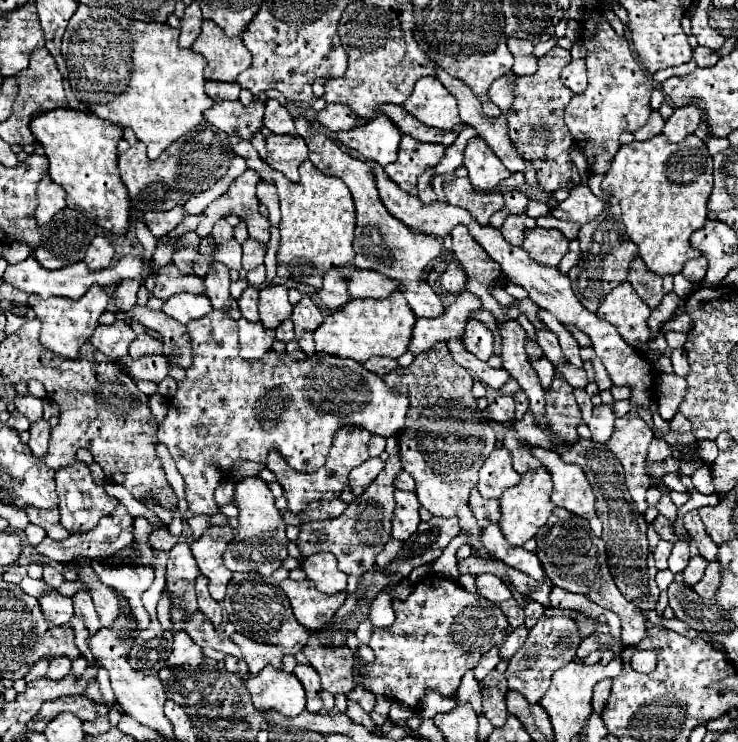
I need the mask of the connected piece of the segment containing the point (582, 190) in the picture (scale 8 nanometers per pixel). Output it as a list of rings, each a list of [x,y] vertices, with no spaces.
[[[578,184],[574,190],[570,190],[570,196],[552,210],[552,216],[560,220],[586,224],[594,220],[604,208],[606,208],[604,200],[596,198],[586,184]]]

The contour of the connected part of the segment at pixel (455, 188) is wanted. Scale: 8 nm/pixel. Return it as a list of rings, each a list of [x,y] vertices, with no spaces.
[[[454,178],[446,182],[444,192],[450,204],[468,210],[482,226],[488,224],[494,212],[504,208],[504,196],[500,192],[474,190],[470,178]]]

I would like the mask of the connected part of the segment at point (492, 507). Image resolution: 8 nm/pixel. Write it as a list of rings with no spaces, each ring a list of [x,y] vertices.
[[[476,488],[470,492],[470,508],[472,508],[480,528],[486,528],[486,524],[498,524],[498,520],[500,520],[498,500],[482,498]]]

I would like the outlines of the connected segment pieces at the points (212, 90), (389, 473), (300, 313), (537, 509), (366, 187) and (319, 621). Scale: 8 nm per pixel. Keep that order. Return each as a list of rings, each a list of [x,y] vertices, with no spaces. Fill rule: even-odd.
[[[208,80],[208,82],[206,82],[206,94],[208,94],[214,102],[238,100],[240,88],[238,88],[238,82],[216,82],[216,80]]]
[[[394,454],[386,460],[384,470],[378,474],[378,478],[362,492],[362,496],[356,496],[346,512],[338,518],[320,520],[320,522],[306,522],[302,524],[302,532],[296,540],[302,556],[318,554],[318,552],[332,552],[338,558],[338,566],[348,576],[362,576],[362,572],[368,572],[376,564],[376,556],[382,552],[384,544],[392,540],[392,516],[394,516],[394,480],[398,472],[402,472],[400,456]]]
[[[304,296],[296,306],[294,312],[290,316],[290,320],[294,322],[294,330],[296,330],[296,340],[302,348],[304,354],[314,354],[314,340],[312,340],[312,332],[324,322],[324,314],[320,312],[320,308],[308,298]]]
[[[536,468],[526,472],[518,486],[508,488],[502,496],[500,496],[500,508],[502,508],[502,520],[500,520],[500,528],[504,538],[512,544],[512,546],[522,546],[528,538],[534,538],[538,528],[546,524],[546,520],[550,518],[552,510],[556,508],[554,502],[550,500],[550,492],[552,492],[552,480],[550,480],[550,472],[546,472],[546,468]]]
[[[298,116],[294,122],[296,122],[296,132],[306,140],[306,144],[310,148],[310,160],[314,162],[314,166],[322,174],[342,178],[342,182],[352,192],[352,198],[354,198],[354,204],[356,204],[356,238],[354,238],[356,256],[352,260],[352,264],[356,268],[378,270],[384,276],[390,276],[392,280],[398,280],[402,284],[402,288],[406,288],[406,292],[402,292],[402,296],[406,298],[408,306],[412,308],[412,312],[418,318],[440,316],[446,306],[444,306],[442,298],[428,286],[428,282],[424,278],[426,270],[428,270],[428,264],[442,254],[440,240],[436,236],[428,236],[428,234],[422,234],[422,232],[412,232],[406,224],[398,222],[384,208],[384,204],[378,198],[378,190],[376,190],[376,184],[374,184],[372,170],[366,162],[352,158],[346,148],[338,146],[336,140],[328,138],[322,132],[316,132],[312,122],[308,122],[304,116]]]
[[[286,578],[280,582],[280,588],[286,592],[298,622],[312,632],[328,624],[334,612],[342,606],[342,600],[346,598],[346,592],[336,592],[336,594],[318,592],[310,580],[294,582]]]

